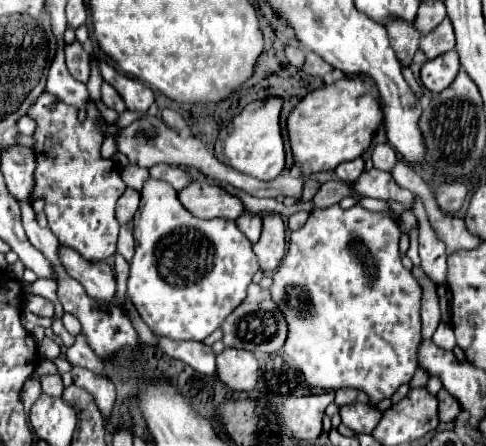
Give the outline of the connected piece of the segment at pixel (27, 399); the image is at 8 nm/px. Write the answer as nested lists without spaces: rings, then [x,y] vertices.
[[[33,374],[33,376],[25,382],[25,386],[23,386],[23,390],[21,390],[21,400],[23,400],[23,406],[25,406],[25,410],[27,410],[27,412],[31,410],[33,402],[39,398],[39,394],[41,394],[39,376],[37,376],[37,374]]]

